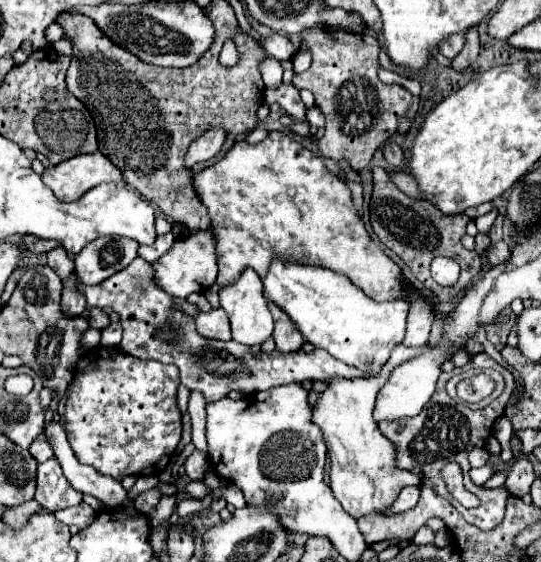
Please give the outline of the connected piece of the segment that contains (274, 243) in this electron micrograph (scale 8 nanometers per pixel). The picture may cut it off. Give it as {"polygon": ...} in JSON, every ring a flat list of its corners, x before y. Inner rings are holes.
{"polygon":[[269,132,269,136,263,142,247,144,247,140,235,142,235,146,225,154,223,160,215,162,213,166,205,168,193,178,193,186,201,198,201,202,207,206,213,230,217,234,217,262,219,262,219,286,227,286,239,278,239,274,251,266,259,278,263,280,269,264,275,258,283,258,287,262,299,262,299,264,311,264,335,270,343,276,347,276,355,286,359,286,369,298,375,302,383,300,405,300,409,302,409,316,407,316,407,336,403,344,408,347,419,347,427,344,431,324,433,324,433,312,435,306,429,298,419,296,417,300,411,300,401,268,371,240,367,234,355,206,351,200,351,190,345,182,341,182,333,172,327,170,323,160,307,150,301,142,293,140,287,134,281,132]]}

